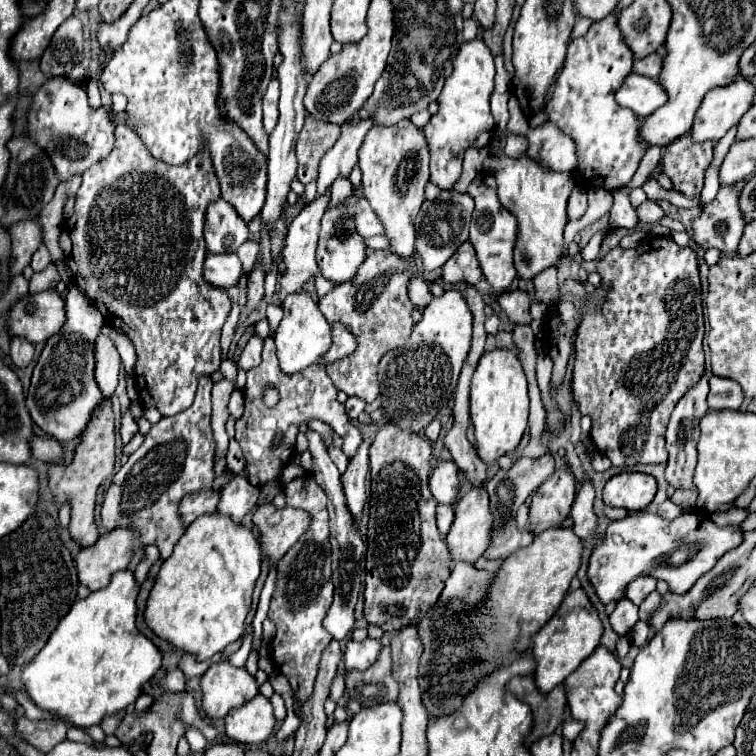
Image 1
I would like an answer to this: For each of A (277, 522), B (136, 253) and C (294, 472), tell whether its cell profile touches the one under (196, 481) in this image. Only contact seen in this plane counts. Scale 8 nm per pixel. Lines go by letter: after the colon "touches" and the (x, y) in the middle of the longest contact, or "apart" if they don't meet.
A: apart
B: touches (193, 399)
C: apart

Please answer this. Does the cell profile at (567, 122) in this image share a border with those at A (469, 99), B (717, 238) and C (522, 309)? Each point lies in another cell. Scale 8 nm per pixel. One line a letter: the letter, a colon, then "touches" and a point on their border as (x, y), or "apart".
A: apart
B: apart
C: apart

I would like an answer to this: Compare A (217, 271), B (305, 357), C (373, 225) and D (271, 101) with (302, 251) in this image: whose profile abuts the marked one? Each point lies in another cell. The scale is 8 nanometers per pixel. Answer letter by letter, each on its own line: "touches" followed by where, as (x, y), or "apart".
A: apart
B: touches (290, 293)
C: apart
D: apart

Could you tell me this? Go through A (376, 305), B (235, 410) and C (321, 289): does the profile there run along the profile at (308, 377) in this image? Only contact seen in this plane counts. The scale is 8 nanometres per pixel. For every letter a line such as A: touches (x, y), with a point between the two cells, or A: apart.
A: touches (343, 357)
B: touches (243, 403)
C: apart

